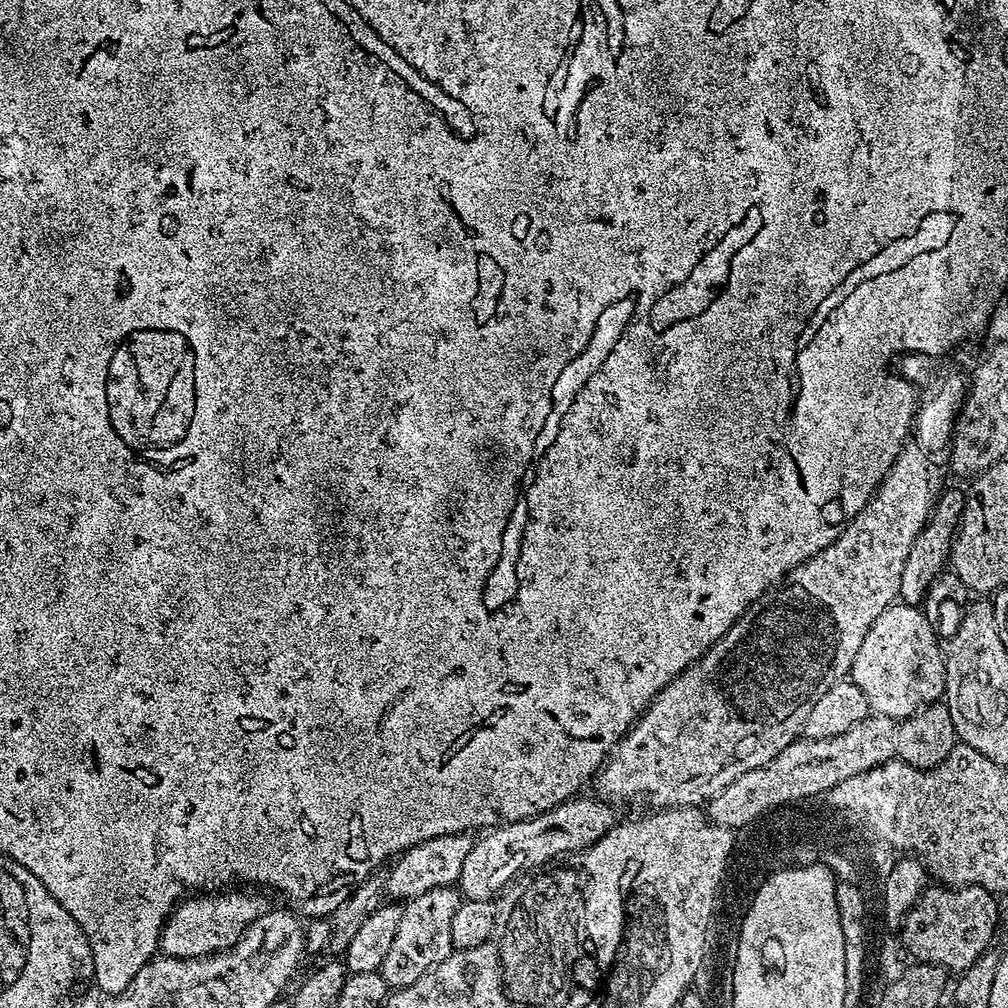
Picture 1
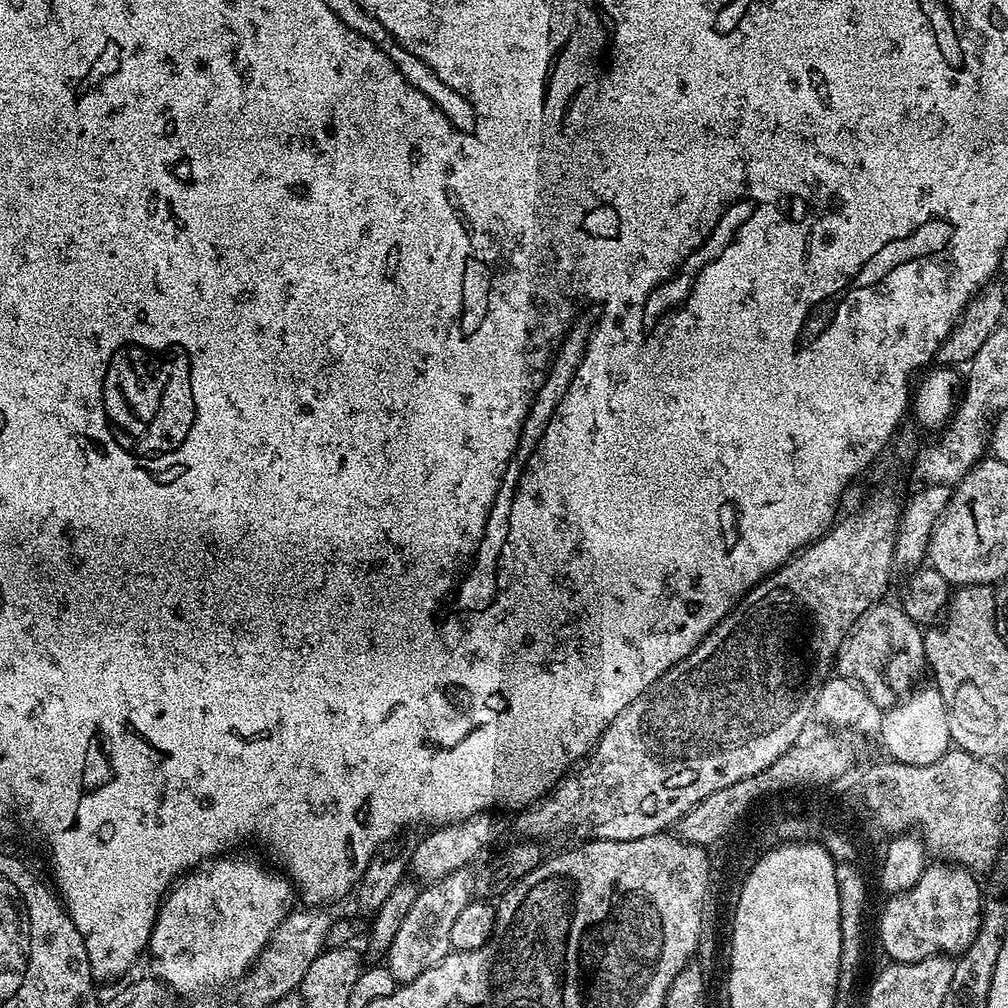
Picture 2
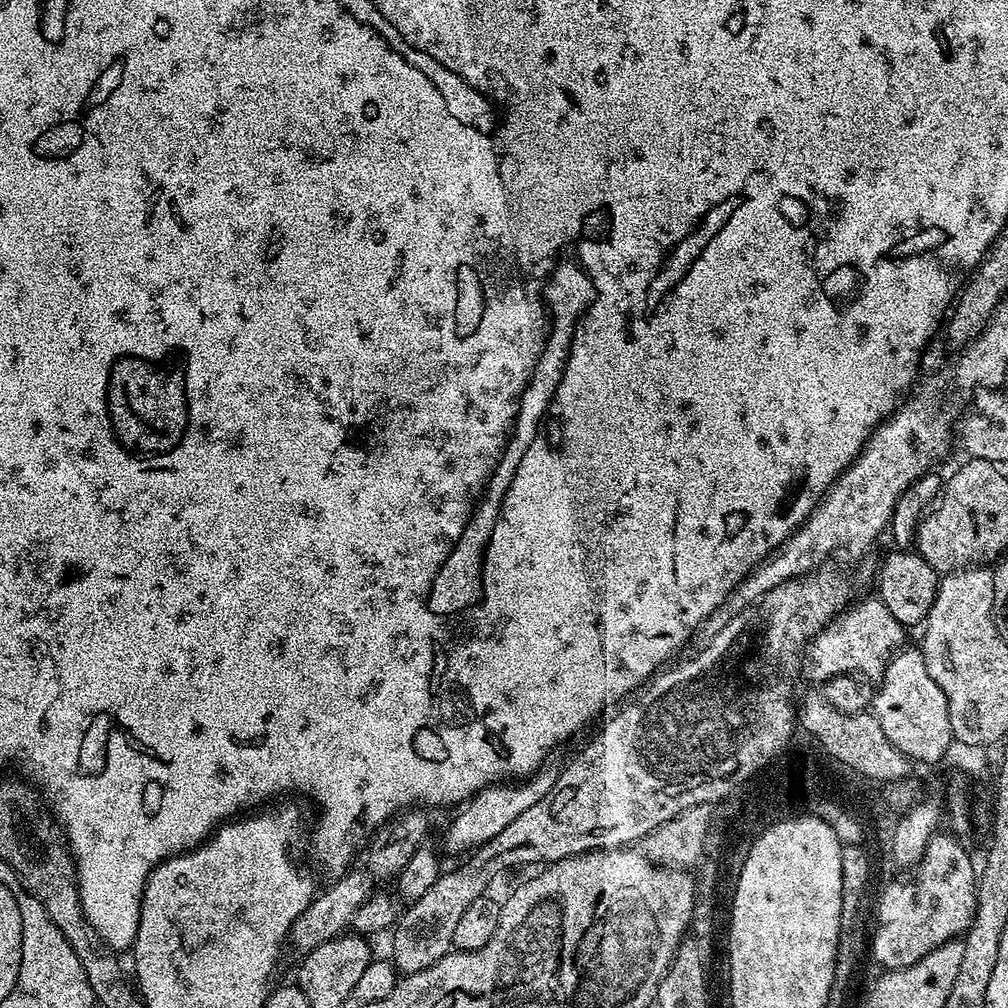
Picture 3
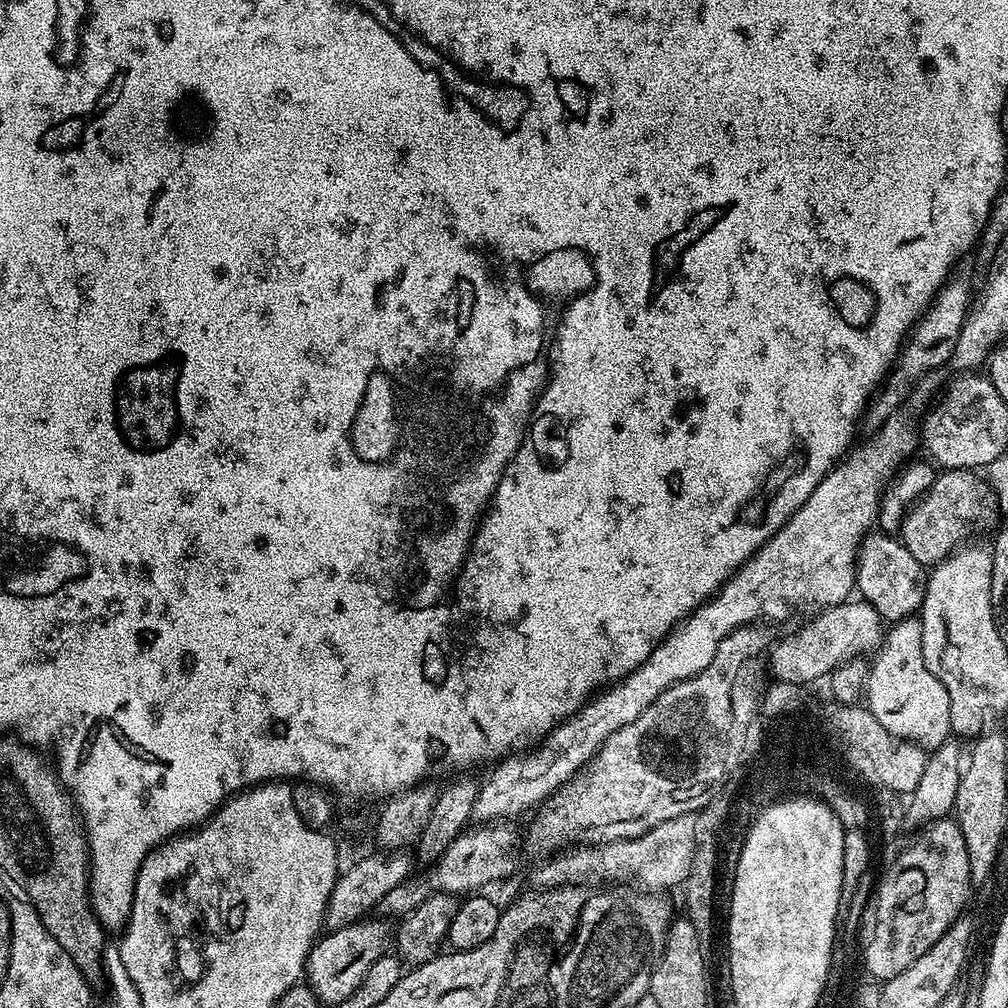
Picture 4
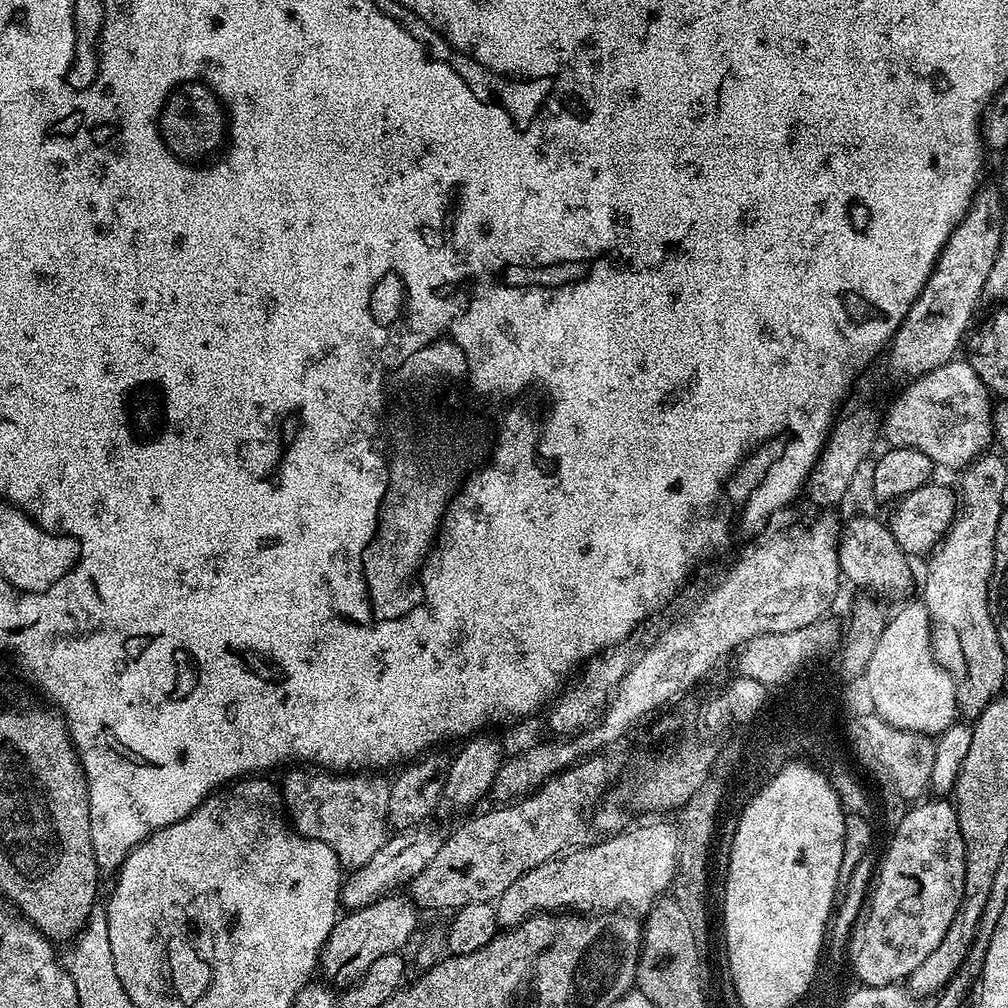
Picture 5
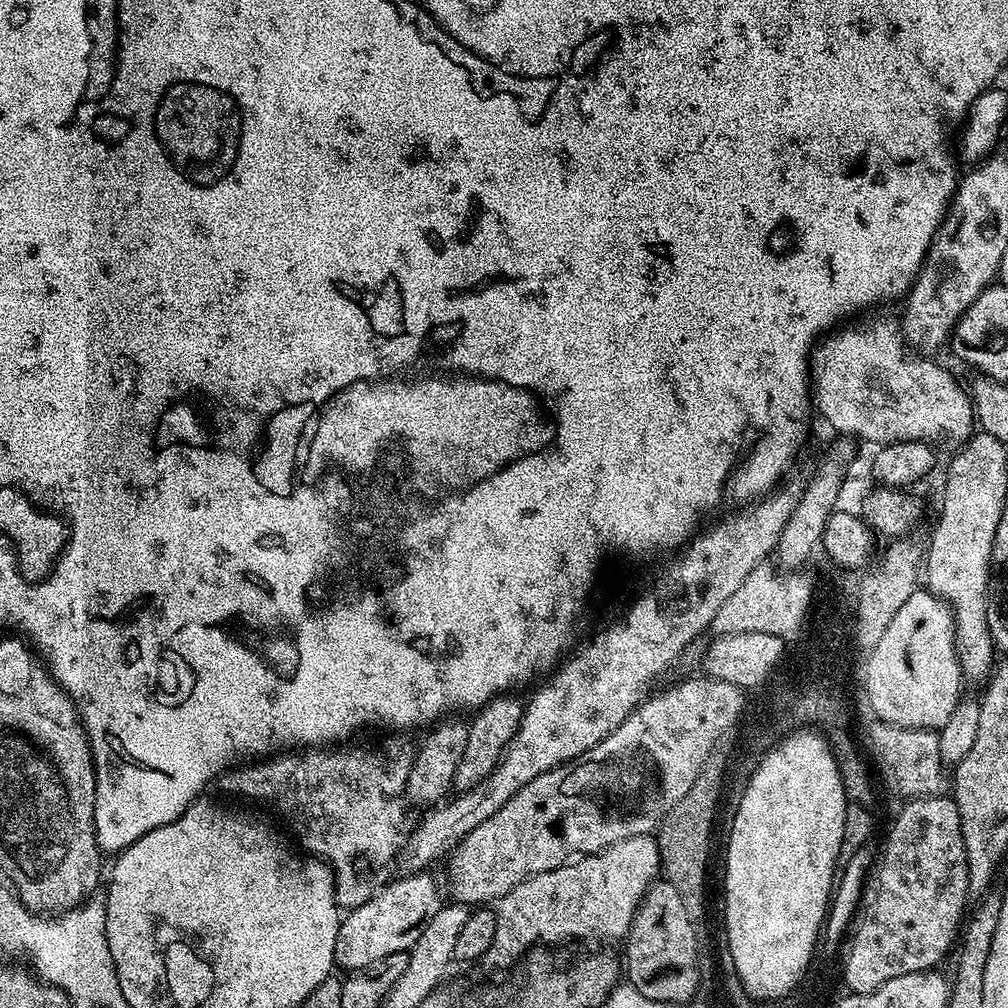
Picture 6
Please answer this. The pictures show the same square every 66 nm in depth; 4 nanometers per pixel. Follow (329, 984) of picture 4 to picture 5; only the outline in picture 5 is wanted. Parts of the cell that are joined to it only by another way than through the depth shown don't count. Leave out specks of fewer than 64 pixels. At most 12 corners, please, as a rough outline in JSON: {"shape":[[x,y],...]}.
{"shape":[[389,894],[345,911],[320,951],[323,979],[355,984],[404,950],[416,904]]}

